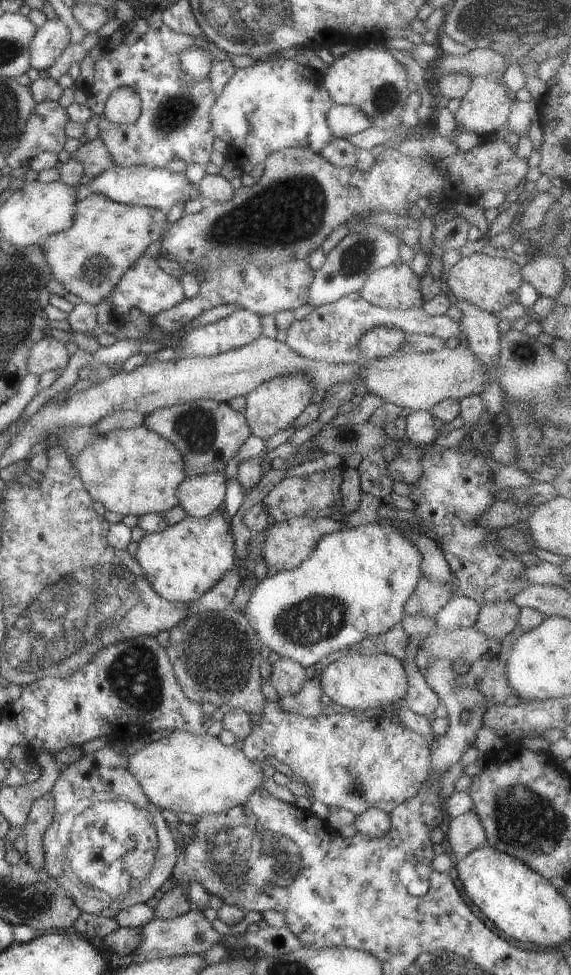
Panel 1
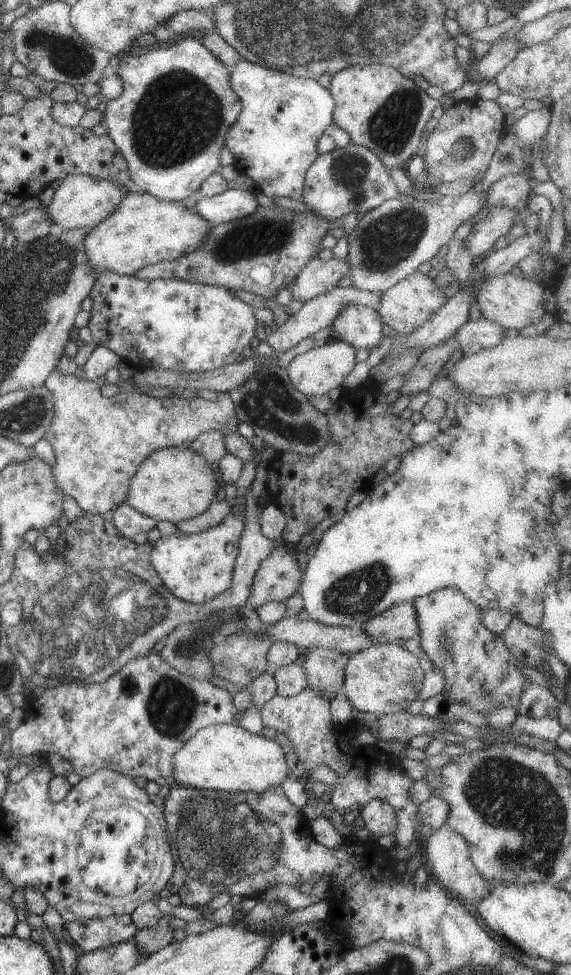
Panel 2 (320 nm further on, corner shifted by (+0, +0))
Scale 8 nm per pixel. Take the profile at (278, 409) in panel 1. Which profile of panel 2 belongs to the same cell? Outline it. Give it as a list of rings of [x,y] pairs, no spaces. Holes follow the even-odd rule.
[[[337,338],[328,340],[321,346],[312,347],[296,355],[287,364],[285,369],[288,372],[289,384],[306,397],[335,394],[341,387],[343,378],[355,366],[355,352],[348,342]]]

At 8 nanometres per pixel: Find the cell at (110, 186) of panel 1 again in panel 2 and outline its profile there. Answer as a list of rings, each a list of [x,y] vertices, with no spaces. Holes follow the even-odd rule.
[[[225,189],[219,194],[196,199],[193,210],[211,226],[243,218],[259,207],[255,193],[239,189]]]

